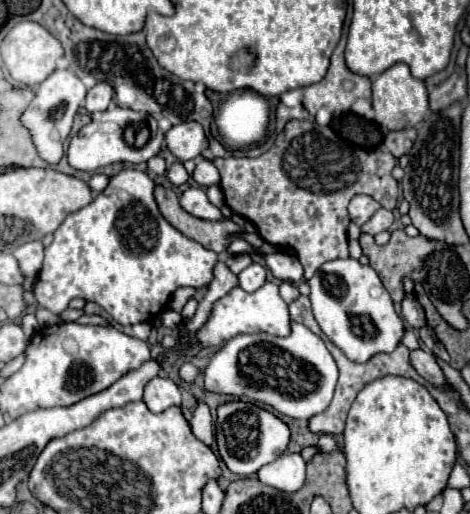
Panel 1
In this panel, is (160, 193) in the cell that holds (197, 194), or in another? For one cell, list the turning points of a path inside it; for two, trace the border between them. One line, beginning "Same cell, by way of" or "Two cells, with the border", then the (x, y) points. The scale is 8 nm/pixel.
Two cells, with the border (178, 192), (180, 206), (188, 214), (209, 221), (224, 219)

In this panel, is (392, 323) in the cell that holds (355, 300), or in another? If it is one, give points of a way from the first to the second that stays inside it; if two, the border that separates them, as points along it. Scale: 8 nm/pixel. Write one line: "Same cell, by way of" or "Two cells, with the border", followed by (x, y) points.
Same cell, by way of (376, 317), (386, 323)

